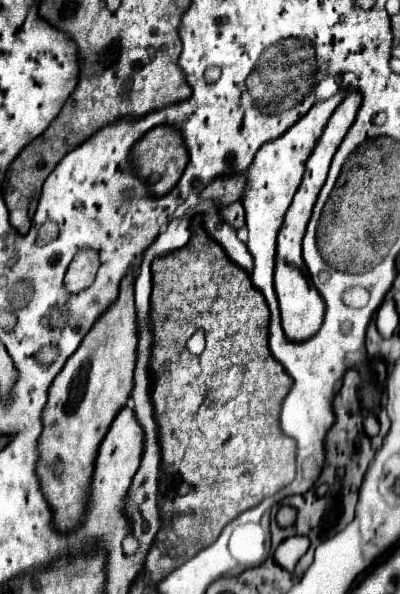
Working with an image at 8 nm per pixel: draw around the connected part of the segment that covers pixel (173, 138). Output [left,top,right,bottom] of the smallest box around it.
[131,126,187,196]

